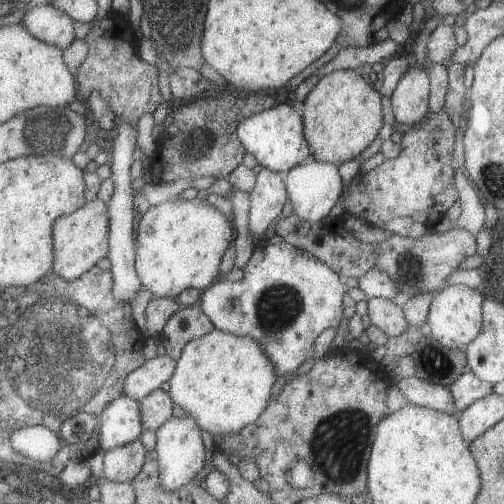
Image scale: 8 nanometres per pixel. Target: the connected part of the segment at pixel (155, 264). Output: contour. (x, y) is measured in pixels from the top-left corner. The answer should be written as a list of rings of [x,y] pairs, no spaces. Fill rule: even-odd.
[[[203,195],[193,200],[172,200],[151,206],[144,216],[138,217],[136,223],[136,271],[141,286],[150,290],[153,296],[177,299],[184,290],[197,289],[203,292],[214,285],[220,278],[220,264],[226,250],[234,242],[236,230],[222,212],[208,202]]]

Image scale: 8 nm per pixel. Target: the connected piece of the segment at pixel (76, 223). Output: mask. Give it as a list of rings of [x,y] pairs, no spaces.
[[[95,199],[84,204],[84,208],[72,215],[62,216],[56,220],[54,228],[56,240],[56,263],[53,271],[62,278],[74,282],[96,266],[100,258],[108,253],[108,206],[102,200]]]

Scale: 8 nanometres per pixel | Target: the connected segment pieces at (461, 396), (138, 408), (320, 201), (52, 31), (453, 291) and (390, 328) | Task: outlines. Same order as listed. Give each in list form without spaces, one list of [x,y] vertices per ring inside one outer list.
[[[471,371],[463,373],[449,388],[454,398],[456,413],[460,414],[470,404],[493,393],[493,386],[477,378]]]
[[[128,396],[112,400],[99,416],[99,446],[108,451],[131,444],[142,435],[142,405]]]
[[[309,159],[299,166],[294,166],[284,180],[289,199],[294,207],[293,214],[306,222],[320,222],[322,218],[329,216],[332,207],[339,201],[344,190],[342,176],[338,166]]]
[[[55,5],[36,6],[26,14],[23,24],[40,40],[68,50],[76,42],[76,20]]]
[[[462,284],[448,286],[438,291],[428,314],[430,334],[446,348],[465,348],[480,334],[484,322],[482,304],[486,296],[479,290]]]
[[[373,297],[367,301],[368,316],[372,324],[382,330],[386,337],[398,337],[408,328],[404,312],[392,300]]]

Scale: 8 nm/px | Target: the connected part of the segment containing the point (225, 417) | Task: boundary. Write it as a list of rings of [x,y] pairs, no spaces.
[[[214,328],[209,334],[194,338],[183,347],[166,391],[172,396],[174,404],[182,407],[186,413],[192,414],[192,418],[202,430],[208,431],[213,436],[222,436],[222,434],[238,434],[244,426],[258,420],[270,401],[271,389],[276,379],[274,366],[270,364],[268,356],[254,338],[228,334]]]

